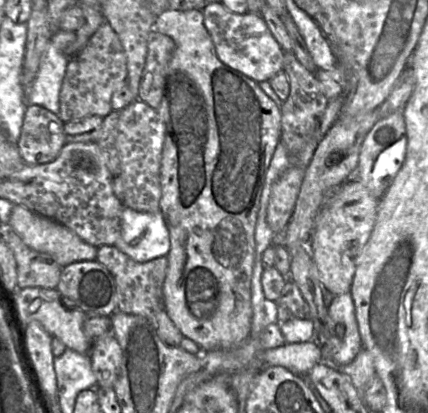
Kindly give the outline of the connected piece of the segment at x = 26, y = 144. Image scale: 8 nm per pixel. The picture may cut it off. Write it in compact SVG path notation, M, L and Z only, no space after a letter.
M28 104L18 151L28 165L42 165L52 162L65 145L64 122L58 115L44 107Z

